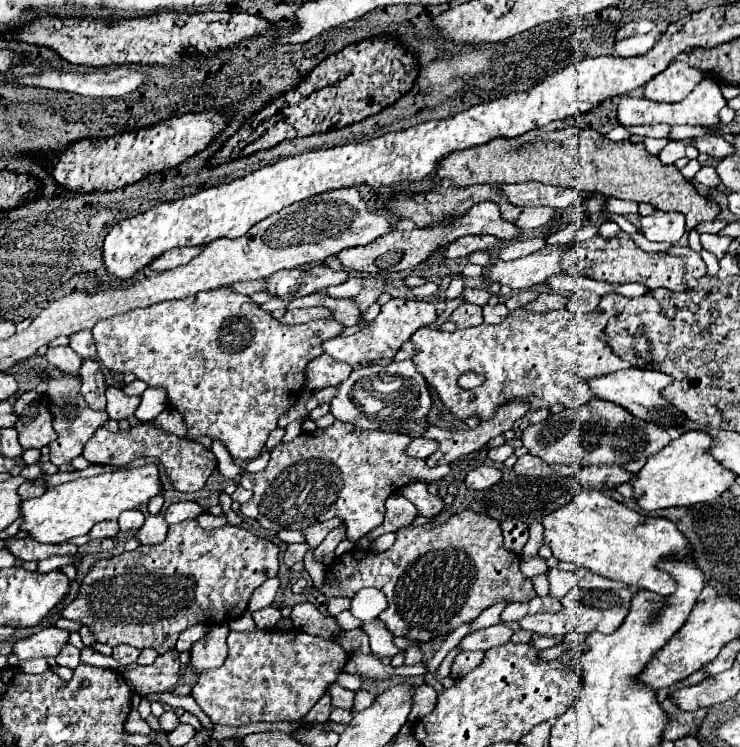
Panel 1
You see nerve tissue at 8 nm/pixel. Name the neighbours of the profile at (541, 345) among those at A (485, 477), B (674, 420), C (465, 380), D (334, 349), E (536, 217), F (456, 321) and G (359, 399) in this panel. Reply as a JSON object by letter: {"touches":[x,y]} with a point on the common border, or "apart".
{"A":"apart","B":{"touches":[601,376]},"C":{"touches":[472,372]},"D":{"touches":[417,330]},"E":"apart","F":{"touches":[460,328]},"G":{"touches":[421,375]}}

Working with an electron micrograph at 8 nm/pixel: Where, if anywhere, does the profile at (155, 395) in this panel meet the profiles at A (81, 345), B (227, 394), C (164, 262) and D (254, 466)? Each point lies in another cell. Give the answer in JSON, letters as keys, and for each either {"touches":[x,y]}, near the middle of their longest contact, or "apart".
{"A":"apart","B":{"touches":[164,390]},"C":"apart","D":"apart"}

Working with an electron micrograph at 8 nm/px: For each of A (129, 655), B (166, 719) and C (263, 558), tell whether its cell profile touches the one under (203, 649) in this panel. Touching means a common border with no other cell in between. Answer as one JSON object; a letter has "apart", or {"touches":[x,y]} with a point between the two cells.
{"A":"apart","B":"apart","C":{"touches":[219,624]}}

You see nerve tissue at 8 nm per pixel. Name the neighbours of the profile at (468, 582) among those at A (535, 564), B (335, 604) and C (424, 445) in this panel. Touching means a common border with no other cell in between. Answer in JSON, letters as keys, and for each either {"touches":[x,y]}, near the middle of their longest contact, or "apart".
{"A":{"touches":[521,570]},"B":{"touches":[340,595]},"C":"apart"}

